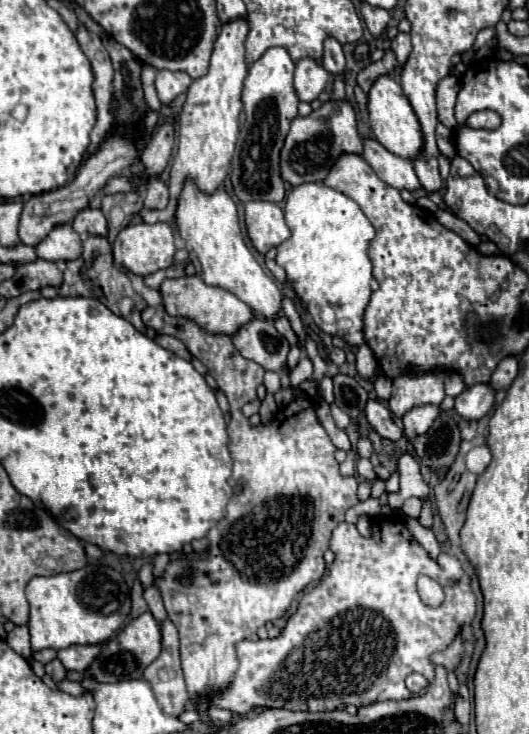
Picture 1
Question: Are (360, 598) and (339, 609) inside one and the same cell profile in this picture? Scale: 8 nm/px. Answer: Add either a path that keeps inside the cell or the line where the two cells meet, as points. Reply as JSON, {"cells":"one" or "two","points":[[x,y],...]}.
{"cells":"one","points":[[349,602]]}

